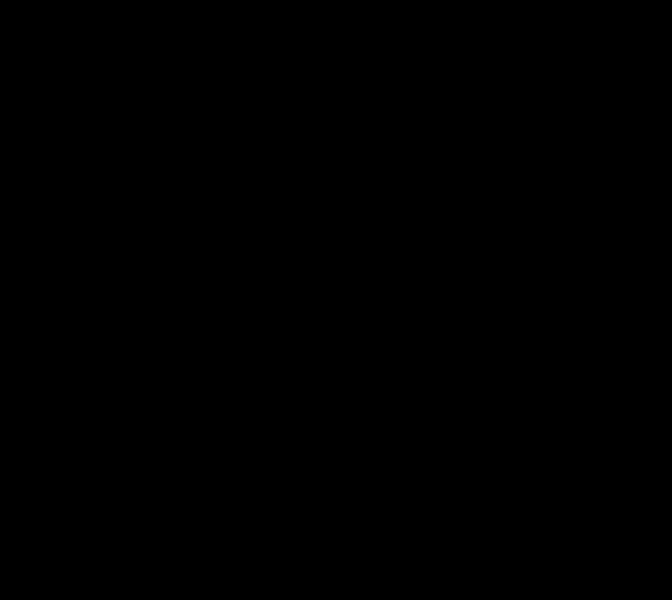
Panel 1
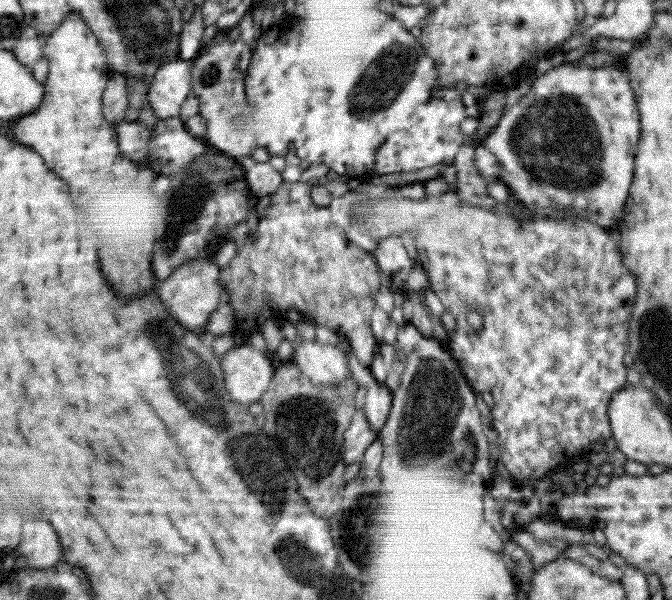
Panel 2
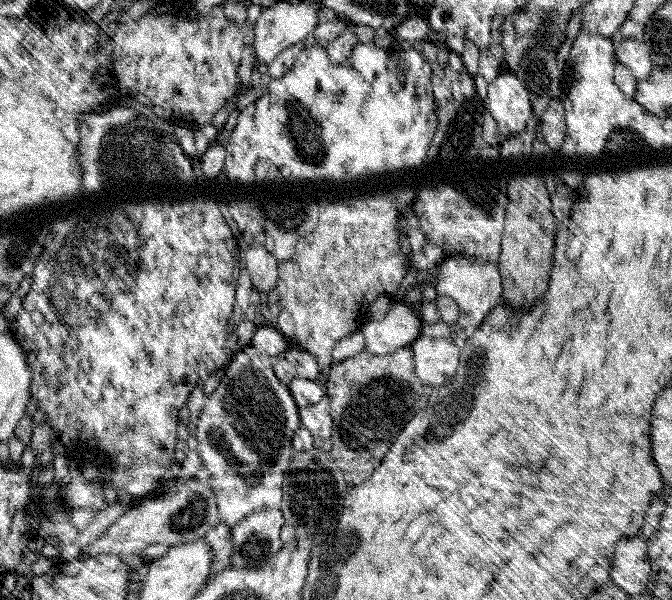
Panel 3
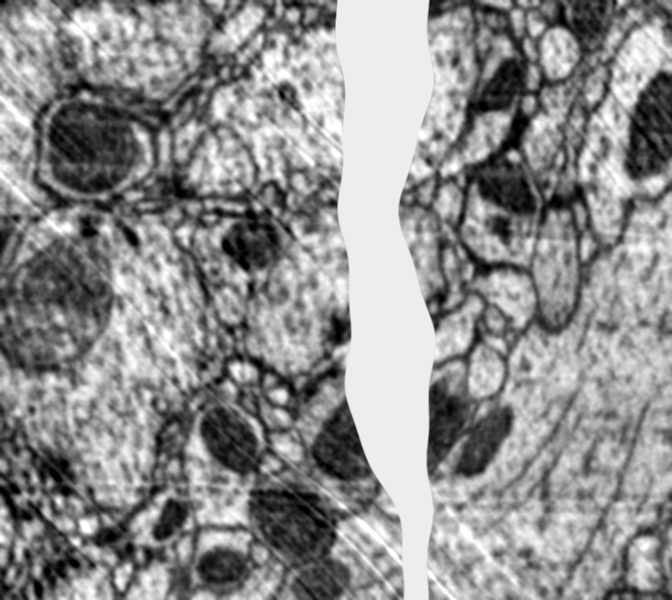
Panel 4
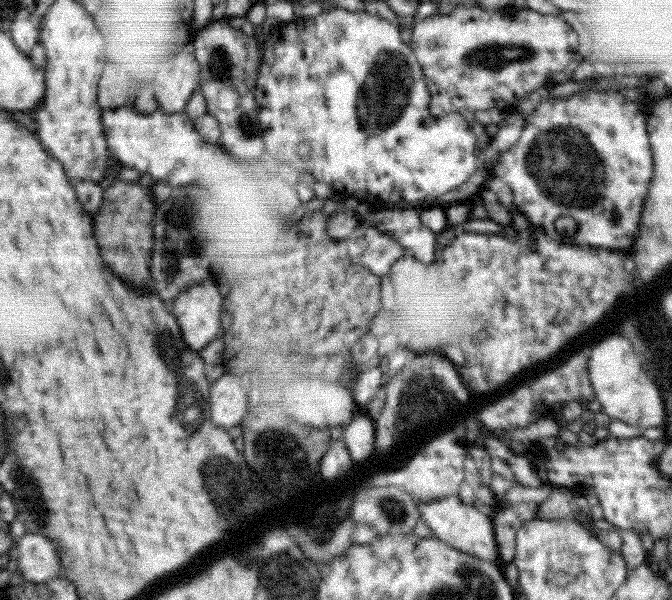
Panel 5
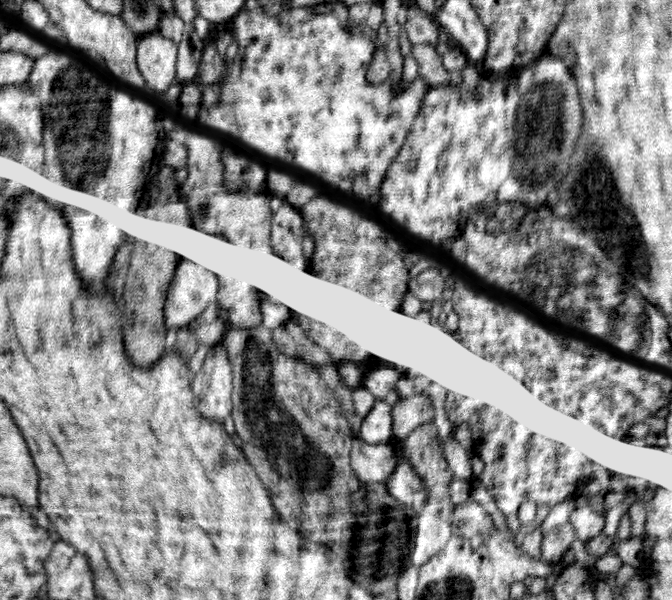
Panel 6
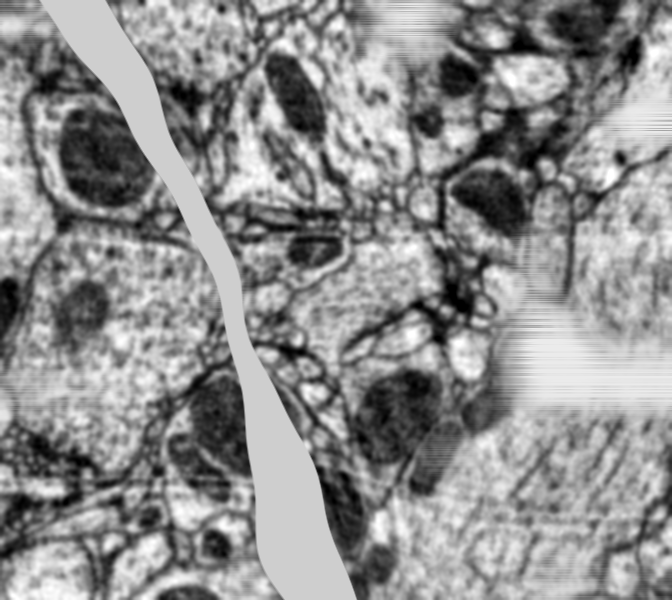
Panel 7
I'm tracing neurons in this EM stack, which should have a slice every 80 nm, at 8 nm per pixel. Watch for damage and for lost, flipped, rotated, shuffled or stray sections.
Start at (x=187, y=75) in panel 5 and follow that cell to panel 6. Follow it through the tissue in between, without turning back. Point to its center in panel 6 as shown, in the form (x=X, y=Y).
(x=156, y=60)

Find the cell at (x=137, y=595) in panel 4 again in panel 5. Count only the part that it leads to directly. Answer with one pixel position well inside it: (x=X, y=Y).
(x=462, y=526)

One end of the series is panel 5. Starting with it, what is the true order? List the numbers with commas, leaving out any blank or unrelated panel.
5, 2, 7, 3, 4, 6

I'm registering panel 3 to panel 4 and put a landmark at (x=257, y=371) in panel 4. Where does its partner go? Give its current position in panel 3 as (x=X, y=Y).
(x=286, y=344)

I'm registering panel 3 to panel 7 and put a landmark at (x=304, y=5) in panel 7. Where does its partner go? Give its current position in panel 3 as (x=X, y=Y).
(x=321, y=33)

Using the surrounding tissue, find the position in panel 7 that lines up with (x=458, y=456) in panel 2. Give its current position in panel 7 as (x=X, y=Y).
(x=191, y=450)

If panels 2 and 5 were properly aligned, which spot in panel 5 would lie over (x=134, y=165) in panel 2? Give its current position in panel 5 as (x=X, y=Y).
(x=134, y=162)

